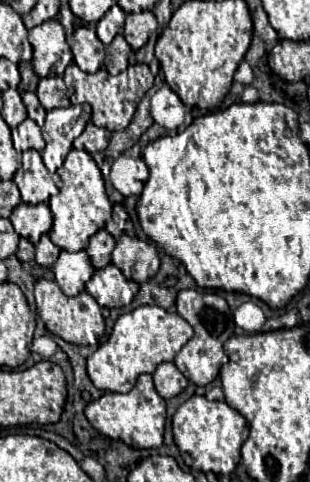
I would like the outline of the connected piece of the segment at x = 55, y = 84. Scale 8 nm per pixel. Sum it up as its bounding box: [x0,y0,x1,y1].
[37,76,69,110]

